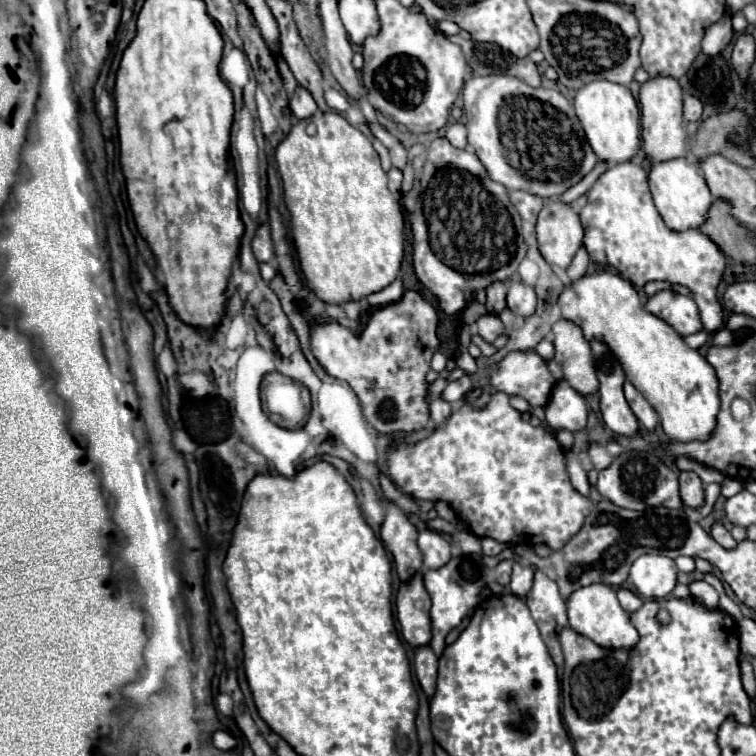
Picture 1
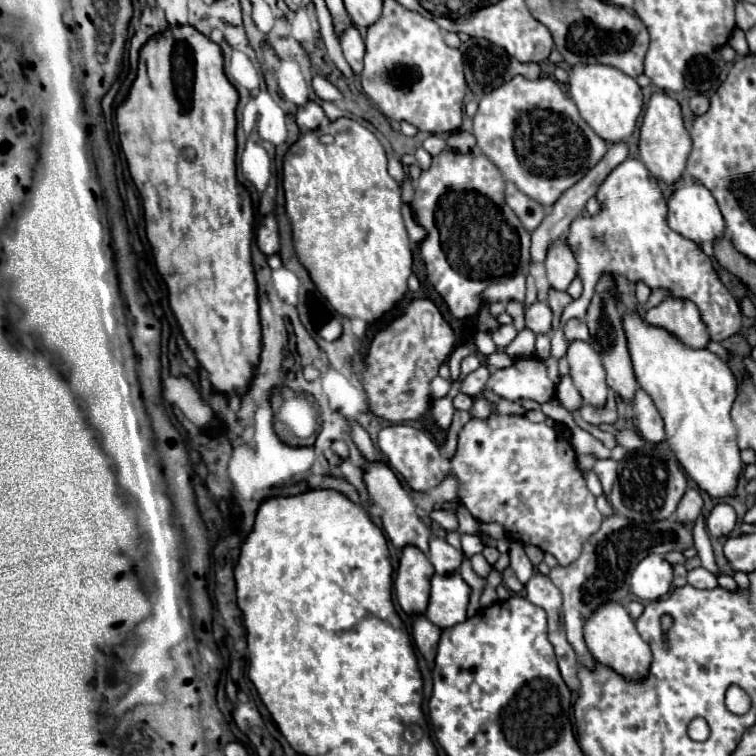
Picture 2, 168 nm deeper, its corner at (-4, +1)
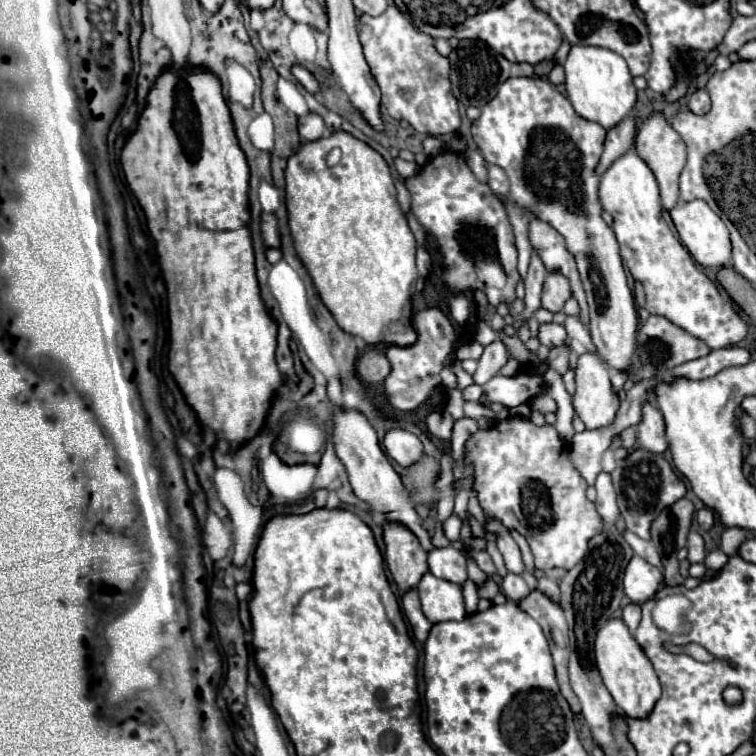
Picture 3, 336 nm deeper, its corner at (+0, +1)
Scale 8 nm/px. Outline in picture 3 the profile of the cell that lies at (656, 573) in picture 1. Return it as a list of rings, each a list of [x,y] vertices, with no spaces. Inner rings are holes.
[[[635,555],[629,561],[627,569],[625,569],[625,579],[623,579],[623,583],[625,583],[625,595],[633,603],[641,605],[641,603],[649,601],[651,597],[655,597],[661,581],[663,581],[661,571],[657,567],[649,565],[645,559]]]

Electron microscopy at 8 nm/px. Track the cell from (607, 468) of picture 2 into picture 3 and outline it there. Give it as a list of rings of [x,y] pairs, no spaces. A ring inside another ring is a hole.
[[[601,473],[597,477],[595,489],[597,489],[597,501],[595,501],[597,513],[603,519],[605,529],[615,529],[619,521],[619,507],[615,503],[615,489],[613,489],[611,477],[607,473]]]

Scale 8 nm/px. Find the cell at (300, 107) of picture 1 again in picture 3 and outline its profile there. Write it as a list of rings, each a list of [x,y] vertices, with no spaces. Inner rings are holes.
[[[309,113],[307,117],[299,119],[299,135],[307,141],[317,141],[325,135],[325,123],[319,115]]]

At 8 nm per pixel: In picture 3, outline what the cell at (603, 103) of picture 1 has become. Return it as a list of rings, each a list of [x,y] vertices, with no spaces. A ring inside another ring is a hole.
[[[573,45],[567,61],[565,61],[565,87],[571,103],[575,105],[575,111],[605,129],[615,127],[619,121],[623,121],[635,101],[637,101],[637,89],[633,85],[633,77],[627,69],[627,63],[617,53],[603,49],[603,47],[591,47],[591,45]]]

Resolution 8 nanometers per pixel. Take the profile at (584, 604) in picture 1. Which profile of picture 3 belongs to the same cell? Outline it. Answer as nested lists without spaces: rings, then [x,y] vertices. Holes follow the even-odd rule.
[[[611,619],[603,629],[599,629],[599,637],[595,639],[595,657],[603,683],[613,695],[617,707],[631,719],[647,719],[661,697],[661,683],[651,661],[647,661],[647,655],[639,649],[639,643],[621,619]]]

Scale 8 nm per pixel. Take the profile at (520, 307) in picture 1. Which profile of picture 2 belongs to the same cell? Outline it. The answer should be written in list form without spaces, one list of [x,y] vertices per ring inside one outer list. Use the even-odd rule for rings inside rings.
[[[535,301],[531,305],[523,305],[525,309],[525,325],[535,333],[547,333],[551,329],[551,309],[543,301]]]

